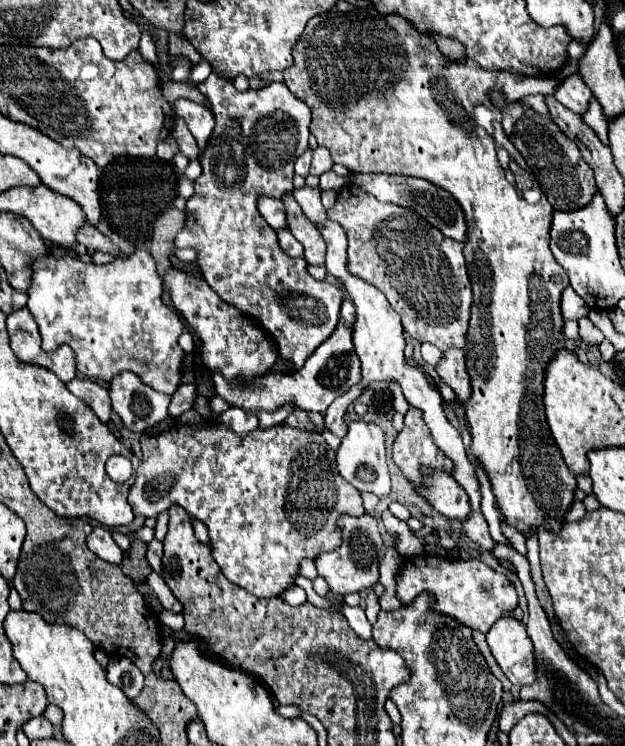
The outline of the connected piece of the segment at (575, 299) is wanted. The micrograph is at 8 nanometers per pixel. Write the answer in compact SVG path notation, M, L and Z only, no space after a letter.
M569 286L569 288L565 288L565 292L563 292L561 310L563 310L563 318L565 318L565 320L569 320L569 318L579 320L579 318L587 316L589 306L587 306L587 304L571 290L571 286Z

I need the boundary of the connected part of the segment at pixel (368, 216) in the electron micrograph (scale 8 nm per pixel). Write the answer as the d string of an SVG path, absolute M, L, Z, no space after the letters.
M345 184L339 190L335 206L327 210L327 218L341 224L347 234L349 274L367 280L387 296L389 304L401 314L403 328L405 332L409 332L411 338L419 342L431 342L441 352L449 346L465 348L465 332L469 328L469 312L473 298L461 242L443 236L437 228L433 228L429 222L425 222L407 208L379 202L375 196L369 196L355 184Z

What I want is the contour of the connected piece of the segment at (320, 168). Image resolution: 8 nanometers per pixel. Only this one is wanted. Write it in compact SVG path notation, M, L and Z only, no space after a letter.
M319 146L313 150L313 160L311 160L311 168L309 168L309 174L315 174L315 176L321 176L325 172L329 172L333 166L333 160L331 160L331 154L325 146Z

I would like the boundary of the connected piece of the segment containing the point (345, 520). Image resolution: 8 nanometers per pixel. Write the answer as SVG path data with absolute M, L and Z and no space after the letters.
M369 514L359 516L359 518L341 516L341 530L343 530L343 544L337 550L325 552L323 556L315 560L319 576L327 580L331 592L337 596L373 588L379 582L379 560L385 554L383 540L377 530L377 520Z

